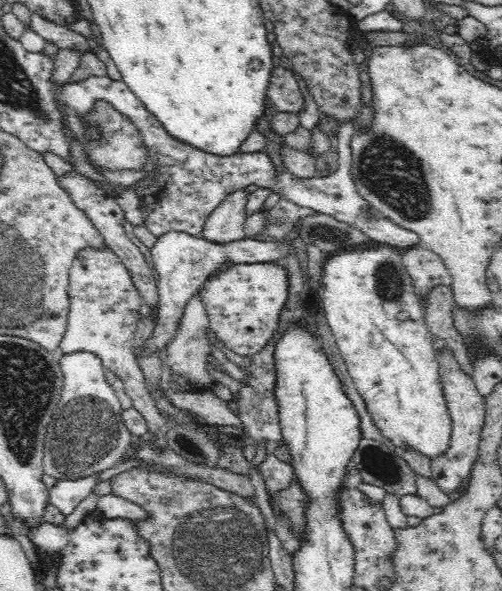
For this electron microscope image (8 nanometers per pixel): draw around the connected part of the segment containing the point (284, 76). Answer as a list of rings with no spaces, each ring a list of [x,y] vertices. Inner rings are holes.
[[[272,66],[266,85],[265,97],[270,100],[271,110],[299,113],[306,108],[305,95],[299,82],[284,68]]]

